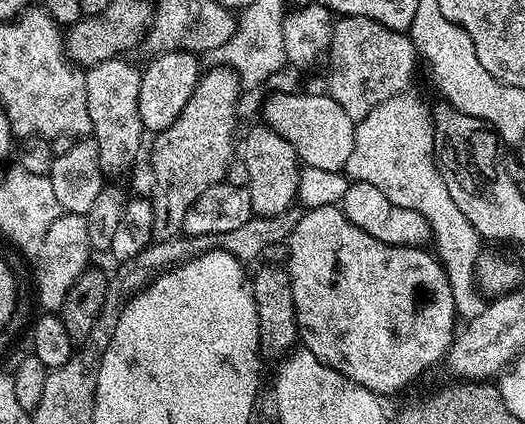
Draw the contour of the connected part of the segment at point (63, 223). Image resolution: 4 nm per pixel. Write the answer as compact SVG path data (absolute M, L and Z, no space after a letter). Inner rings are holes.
M62 213L50 226L47 228L45 234L40 237L39 245L35 251L35 258L37 258L37 267L32 267L32 281L37 282L37 292L35 290L35 298L39 303L41 301L40 309L45 312L60 311L63 300L67 300L67 292L71 292L71 284L75 284L75 280L80 276L84 270L90 265L89 262L89 232L91 233L91 226L82 215Z

